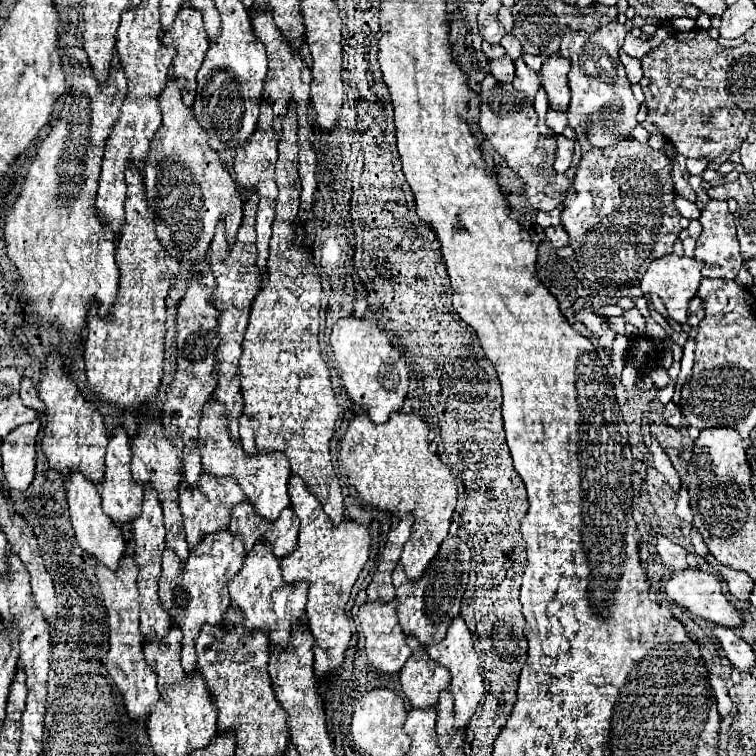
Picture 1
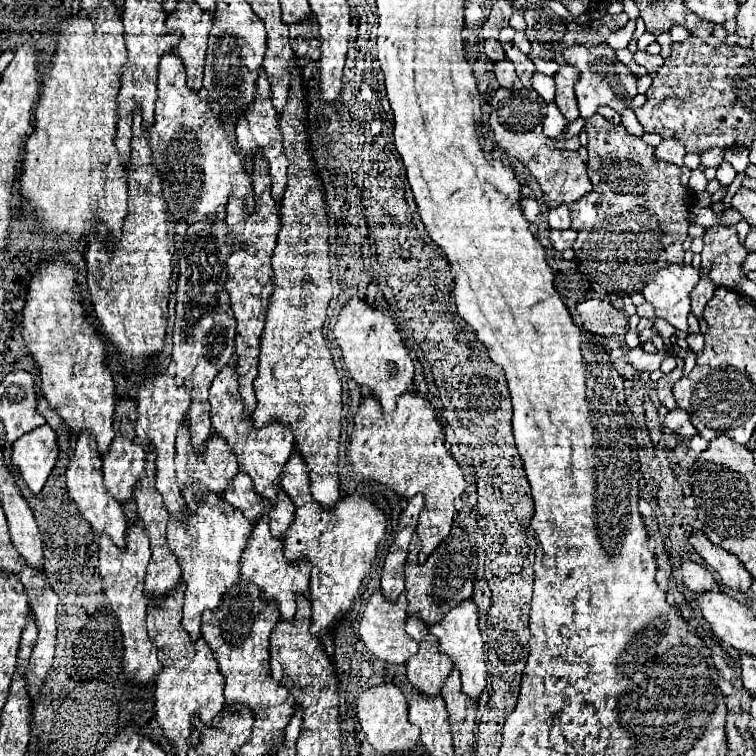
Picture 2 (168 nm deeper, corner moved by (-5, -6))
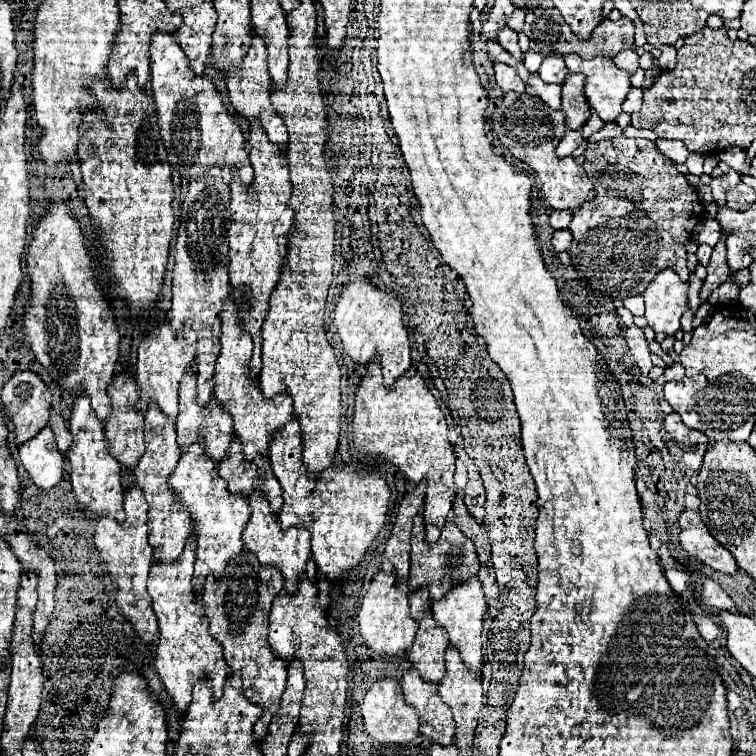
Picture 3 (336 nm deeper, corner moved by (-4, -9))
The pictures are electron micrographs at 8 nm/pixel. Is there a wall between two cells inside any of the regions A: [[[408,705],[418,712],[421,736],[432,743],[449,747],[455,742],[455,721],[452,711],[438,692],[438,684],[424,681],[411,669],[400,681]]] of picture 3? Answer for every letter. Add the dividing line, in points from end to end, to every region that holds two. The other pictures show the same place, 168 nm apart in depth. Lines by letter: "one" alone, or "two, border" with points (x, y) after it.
A: one

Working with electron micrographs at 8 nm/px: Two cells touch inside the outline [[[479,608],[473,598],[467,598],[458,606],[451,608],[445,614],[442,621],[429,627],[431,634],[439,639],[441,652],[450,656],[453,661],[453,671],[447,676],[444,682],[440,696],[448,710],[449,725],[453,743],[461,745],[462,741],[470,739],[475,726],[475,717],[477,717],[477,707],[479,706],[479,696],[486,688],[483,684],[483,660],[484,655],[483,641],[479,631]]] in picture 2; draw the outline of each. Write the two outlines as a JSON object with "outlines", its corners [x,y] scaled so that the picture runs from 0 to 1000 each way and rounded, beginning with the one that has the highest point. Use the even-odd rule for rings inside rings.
{"outlines":[[[[618,791],[606,802],[597,804],[585,821],[567,829],[570,839],[581,845],[583,862],[595,868],[602,886],[608,888],[612,917],[624,925],[634,925],[634,921],[643,910],[643,905],[639,905],[639,889],[636,889],[639,873],[643,872],[643,868],[639,857],[640,847],[638,847],[634,835],[634,812],[634,804],[626,791]]],[[[602,885],[591,894],[582,921],[593,939],[599,983],[610,985],[611,980],[624,975],[634,925],[620,923],[612,917],[608,888]]]]}

